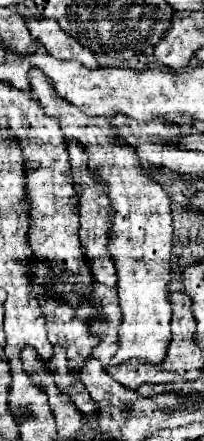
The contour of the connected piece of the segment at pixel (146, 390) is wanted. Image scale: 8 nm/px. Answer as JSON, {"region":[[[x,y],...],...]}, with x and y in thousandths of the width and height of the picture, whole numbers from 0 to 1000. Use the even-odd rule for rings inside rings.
{"region":[[[696,873],[676,882],[686,896],[706,900],[735,900],[735,896],[775,896],[775,891],[804,891],[804,887],[863,887],[873,878],[863,873]]]}

